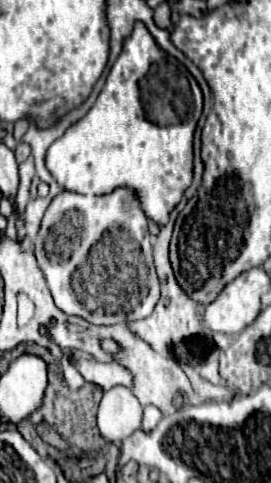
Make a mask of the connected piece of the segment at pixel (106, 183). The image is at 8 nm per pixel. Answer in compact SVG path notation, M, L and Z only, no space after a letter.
M136 21L132 33L128 35L128 39L122 45L122 53L118 55L118 59L114 61L114 65L112 65L112 69L106 77L104 89L96 97L90 111L82 119L78 119L74 125L70 125L64 131L64 135L60 139L56 139L46 151L46 159L48 159L46 167L52 173L52 177L56 179L56 183L60 185L62 191L108 195L118 187L128 187L136 193L136 197L140 201L140 207L146 213L146 217L150 221L154 221L156 225L160 225L160 227L168 223L170 211L180 203L184 191L192 183L194 169L193 137L203 110L203 94L200 89L198 95L200 95L202 109L200 109L200 115L192 117L194 119L178 125L158 127L158 125L150 123L144 117L144 109L142 109L142 103L140 103L138 81L148 73L150 63L162 59L164 55L166 53L158 47L158 43L154 41L154 37L146 29L146 25L142 21Z

